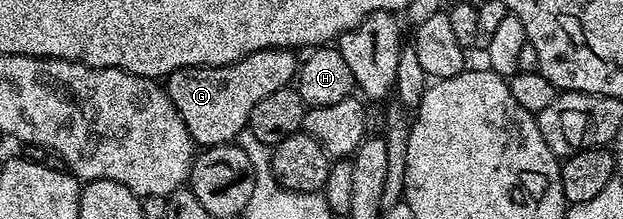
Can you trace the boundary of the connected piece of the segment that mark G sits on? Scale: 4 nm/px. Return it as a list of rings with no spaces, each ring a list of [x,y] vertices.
[[[270,47],[220,67],[181,67],[166,76],[165,90],[185,121],[191,140],[200,148],[235,143],[239,134],[248,130],[257,101],[265,101],[269,93],[277,93],[296,78],[301,59],[295,55],[285,47]]]

